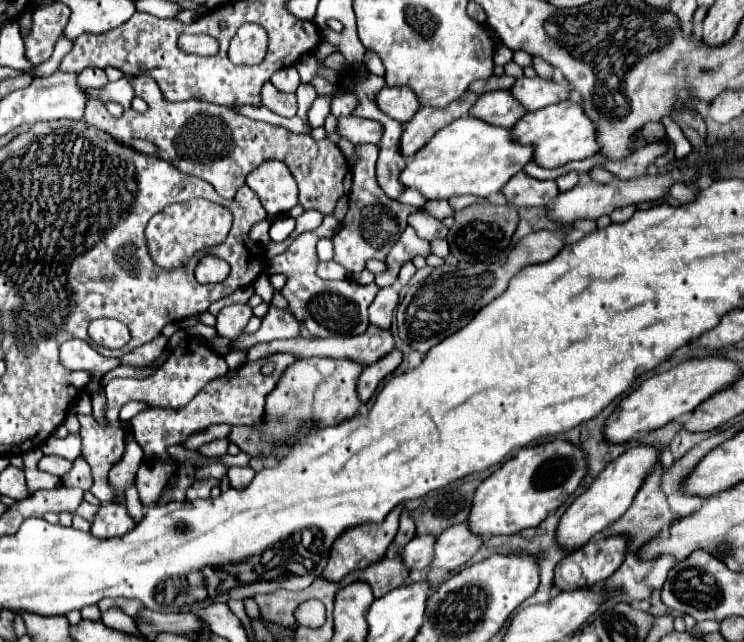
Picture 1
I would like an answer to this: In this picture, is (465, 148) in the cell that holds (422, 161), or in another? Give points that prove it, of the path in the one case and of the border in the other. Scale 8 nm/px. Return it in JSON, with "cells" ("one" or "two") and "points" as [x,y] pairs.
{"cells":"one","points":[[452,159]]}

